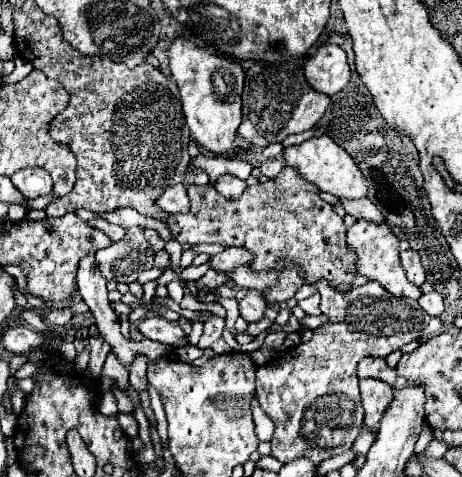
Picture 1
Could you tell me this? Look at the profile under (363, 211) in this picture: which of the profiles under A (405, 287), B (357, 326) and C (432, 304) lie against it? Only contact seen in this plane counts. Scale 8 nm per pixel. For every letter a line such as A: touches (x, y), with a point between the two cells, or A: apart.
A: touches (370, 219)
B: apart
C: apart

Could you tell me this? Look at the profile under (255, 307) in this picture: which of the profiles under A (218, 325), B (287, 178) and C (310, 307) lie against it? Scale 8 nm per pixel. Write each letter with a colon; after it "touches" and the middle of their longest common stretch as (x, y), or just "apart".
A: apart
B: touches (265, 299)
C: apart

